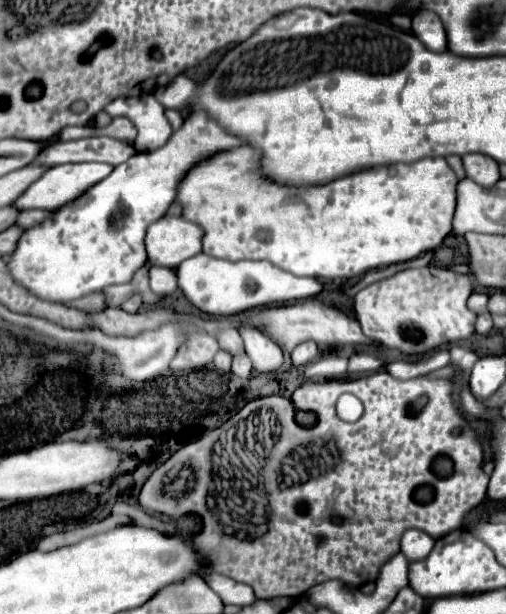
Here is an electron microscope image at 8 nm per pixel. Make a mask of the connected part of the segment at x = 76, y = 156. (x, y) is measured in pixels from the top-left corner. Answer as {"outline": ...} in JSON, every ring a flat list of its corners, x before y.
{"outline":[[93,136,73,142,53,142,43,150,43,154,39,154,39,160,33,164,51,162,45,166,57,166,69,162,107,162,111,166,119,166,135,154,137,150,129,142,121,142,109,136]]}

